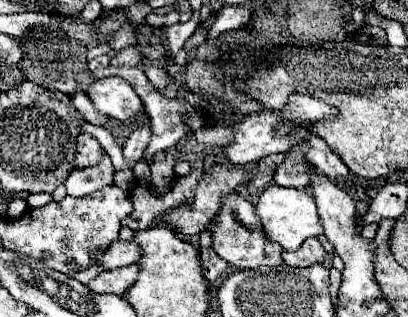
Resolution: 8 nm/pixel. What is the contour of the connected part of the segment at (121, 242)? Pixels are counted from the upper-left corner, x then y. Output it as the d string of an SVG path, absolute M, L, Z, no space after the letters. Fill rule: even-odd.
M124 226L120 230L114 246L110 246L110 250L104 250L102 254L98 254L98 258L94 258L94 264L100 266L102 270L116 270L116 268L134 264L142 256L142 250L138 248L138 244L132 242L132 236L134 236L134 232Z

